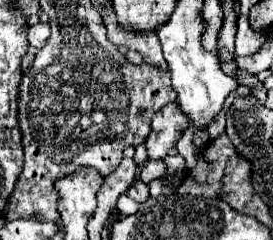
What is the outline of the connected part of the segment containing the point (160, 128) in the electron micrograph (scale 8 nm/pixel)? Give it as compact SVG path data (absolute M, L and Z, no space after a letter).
M177 103L163 107L153 117L153 131L145 141L147 157L151 159L163 159L169 155L169 151L175 147L177 139L181 137L181 131L187 129L187 119L183 117L183 111Z

